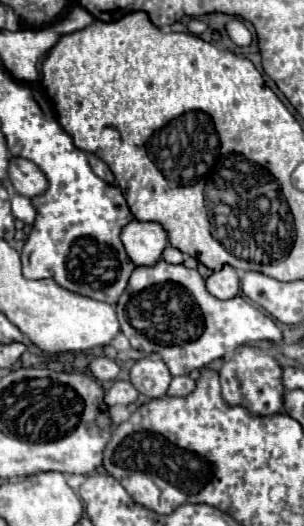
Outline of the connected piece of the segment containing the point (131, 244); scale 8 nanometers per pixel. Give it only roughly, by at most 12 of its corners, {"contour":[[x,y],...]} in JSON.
{"contour":[[131,220],[121,242],[135,266],[161,258],[169,240],[161,224]]}

